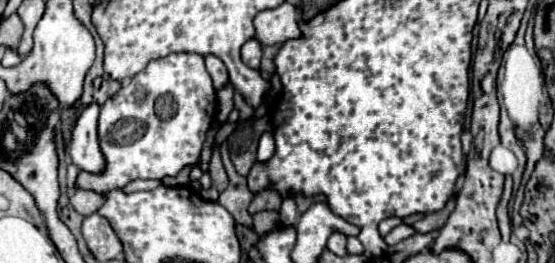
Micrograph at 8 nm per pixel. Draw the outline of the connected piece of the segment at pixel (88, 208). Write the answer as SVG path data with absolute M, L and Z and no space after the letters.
M69 165L69 171L67 171L67 193L69 193L69 201L75 207L75 211L85 217L95 213L103 203L103 197L99 193L89 191L89 189L79 189L75 185L75 167L73 165Z

